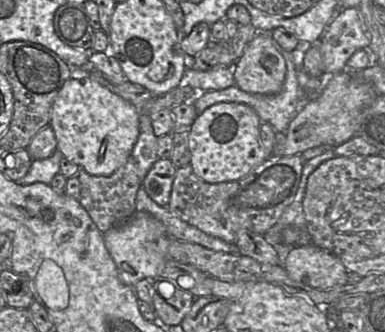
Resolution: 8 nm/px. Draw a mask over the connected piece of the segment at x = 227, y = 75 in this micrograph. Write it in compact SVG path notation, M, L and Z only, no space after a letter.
M185 55L186 70L179 86L190 86L204 91L227 89L235 85L232 69L228 66L216 66L211 70L198 71L193 68L193 56Z

